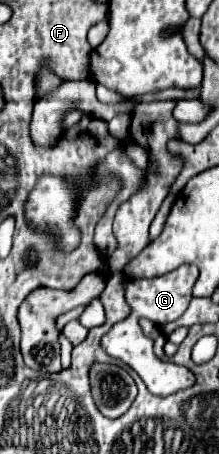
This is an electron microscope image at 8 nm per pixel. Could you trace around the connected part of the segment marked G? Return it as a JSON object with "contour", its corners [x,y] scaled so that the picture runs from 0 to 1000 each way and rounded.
{"contour":[[[845,584],[845,593],[799,593],[781,601],[753,601],[735,610],[708,610],[708,615],[662,615],[662,619],[589,619],[580,632],[571,632],[571,654],[598,672],[598,685],[607,694],[626,698],[662,698],[680,707],[699,707],[708,716],[753,716],[753,711],[781,711],[781,707],[808,707],[863,663],[872,663],[872,632],[881,623],[900,619],[900,606],[909,606],[909,593],[881,588],[881,584]]]}

